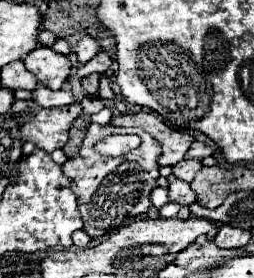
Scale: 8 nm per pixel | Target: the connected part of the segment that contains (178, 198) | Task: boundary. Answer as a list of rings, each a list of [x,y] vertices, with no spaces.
[[[173,181],[169,185],[169,201],[175,201],[175,203],[181,203],[181,205],[191,205],[195,201],[195,193],[193,189],[189,187],[189,183],[185,181]]]

